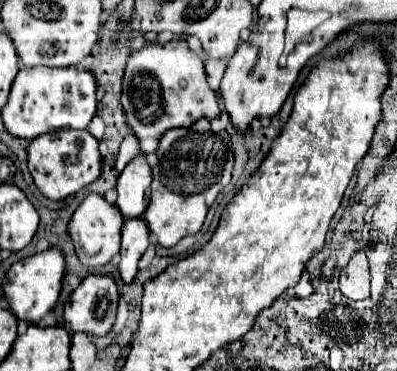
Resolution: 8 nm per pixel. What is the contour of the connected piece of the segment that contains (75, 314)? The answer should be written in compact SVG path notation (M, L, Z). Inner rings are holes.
M89 274L87 278L83 278L83 282L77 286L77 290L71 294L69 302L65 304L65 322L71 324L73 332L105 336L113 328L117 302L119 302L119 290L117 290L115 278L107 276L107 274L103 274L103 276Z

